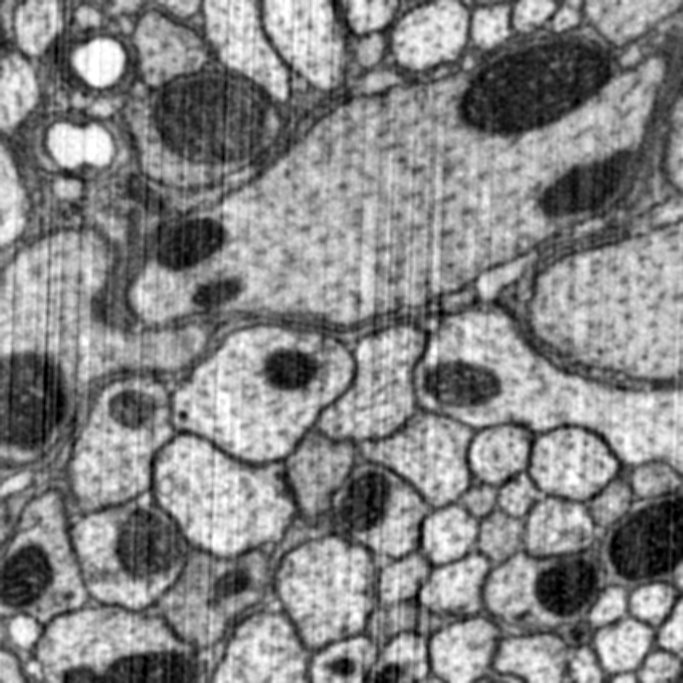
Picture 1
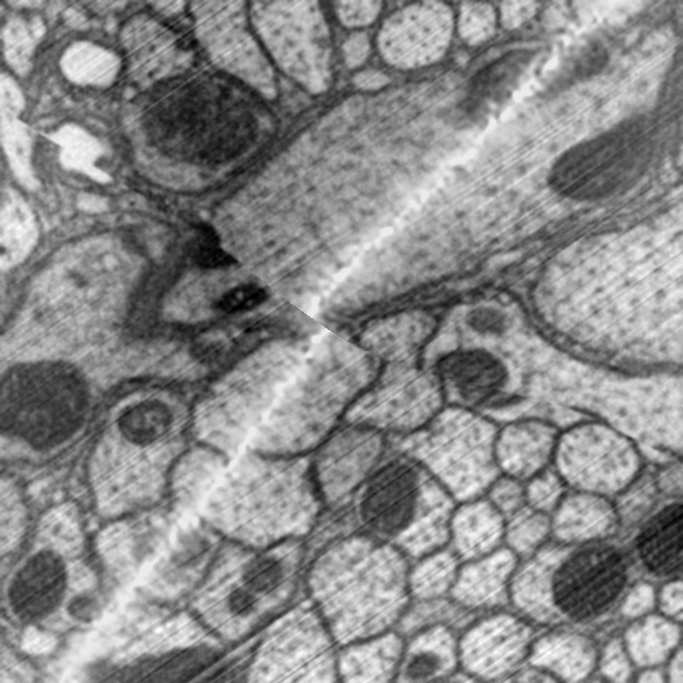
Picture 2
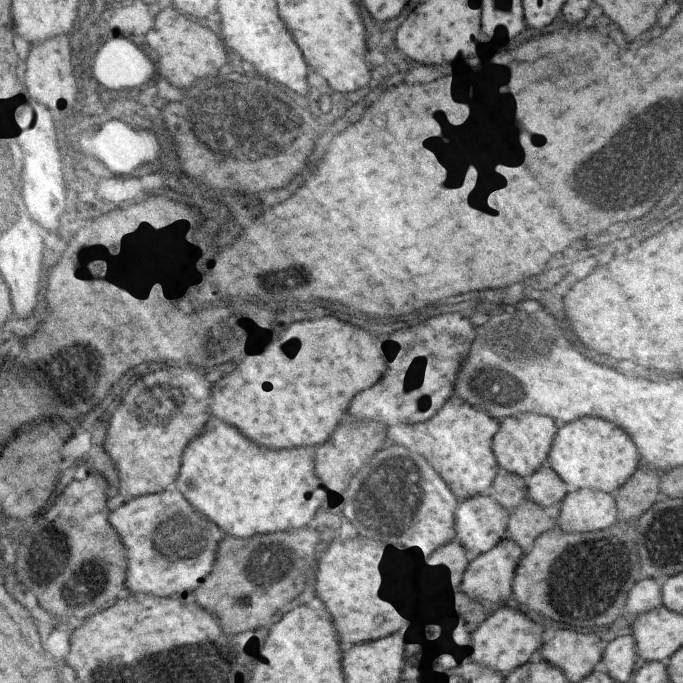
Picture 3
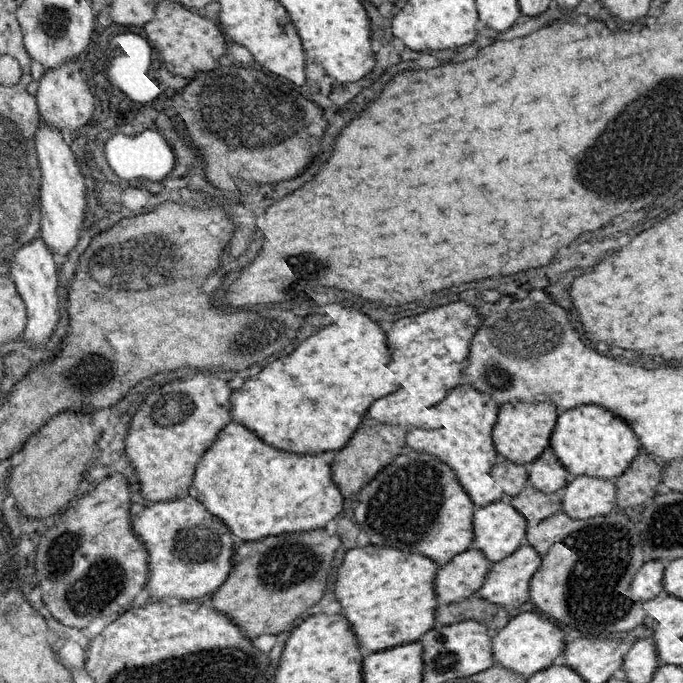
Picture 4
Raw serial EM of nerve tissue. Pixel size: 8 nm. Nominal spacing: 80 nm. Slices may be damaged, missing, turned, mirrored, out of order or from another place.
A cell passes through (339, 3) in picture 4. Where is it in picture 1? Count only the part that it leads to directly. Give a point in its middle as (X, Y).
(297, 13)

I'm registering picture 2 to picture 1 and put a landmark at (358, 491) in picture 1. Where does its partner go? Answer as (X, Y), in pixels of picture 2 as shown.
(376, 490)

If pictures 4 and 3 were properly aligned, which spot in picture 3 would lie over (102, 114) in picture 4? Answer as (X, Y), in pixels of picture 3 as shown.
(94, 105)

